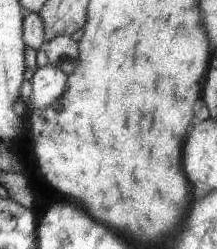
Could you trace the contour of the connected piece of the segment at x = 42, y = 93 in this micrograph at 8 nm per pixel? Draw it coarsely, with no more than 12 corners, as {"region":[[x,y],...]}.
{"region":[[50,64],[30,80],[30,107],[43,109],[63,94],[68,75]]}

